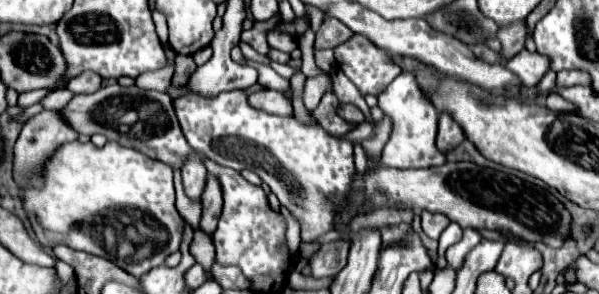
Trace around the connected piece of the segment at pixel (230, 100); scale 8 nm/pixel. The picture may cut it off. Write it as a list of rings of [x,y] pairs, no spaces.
[[[241,90],[223,92],[215,98],[203,98],[199,94],[183,94],[173,100],[173,108],[181,124],[181,130],[195,152],[201,152],[209,160],[233,170],[247,168],[255,172],[265,184],[269,184],[273,194],[279,198],[281,206],[285,206],[299,220],[303,242],[311,242],[333,228],[335,212],[327,198],[331,194],[349,192],[349,186],[355,174],[351,142],[331,136],[321,126],[305,126],[295,116],[273,116],[263,110],[255,110],[247,104],[247,96]]]

